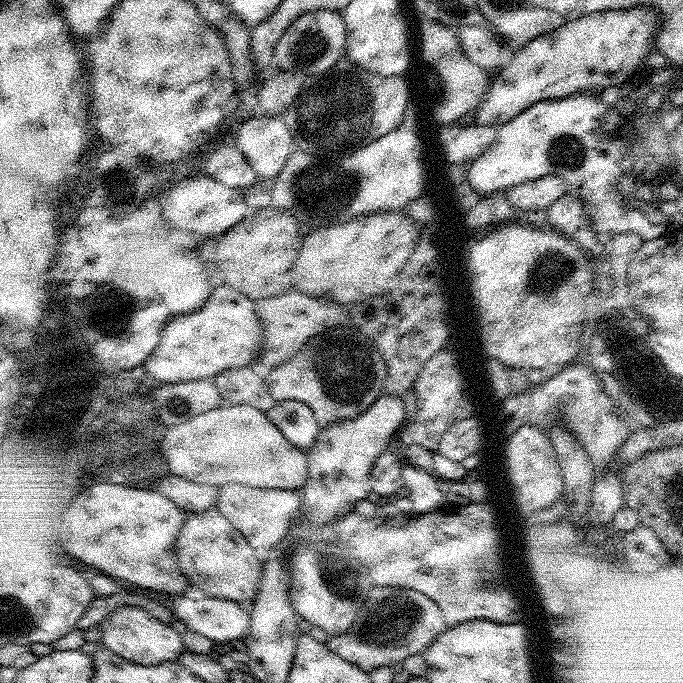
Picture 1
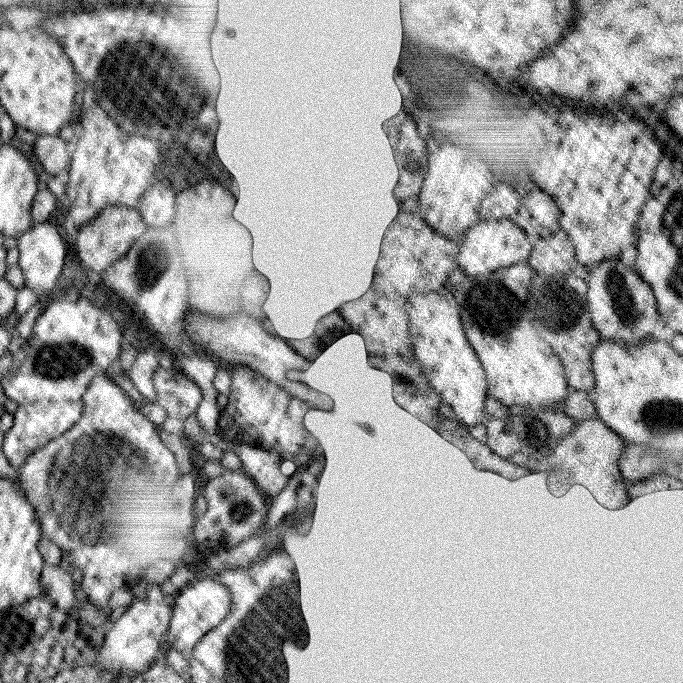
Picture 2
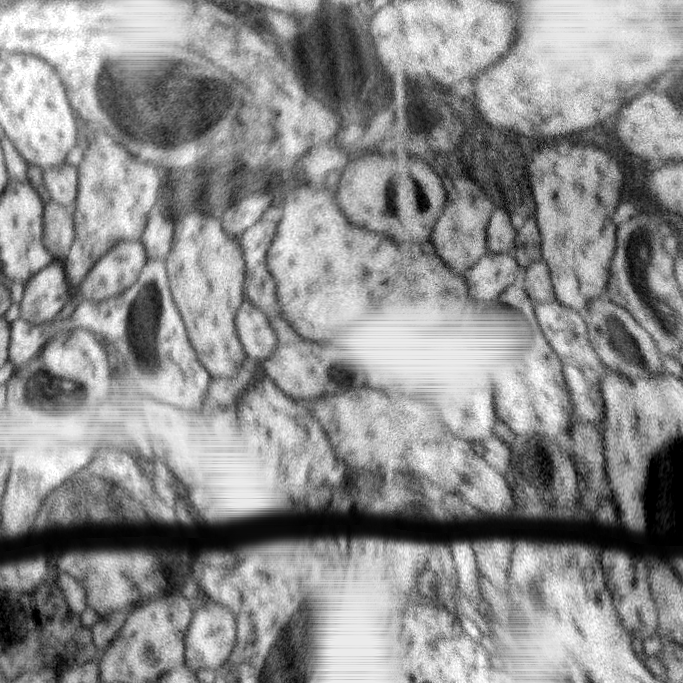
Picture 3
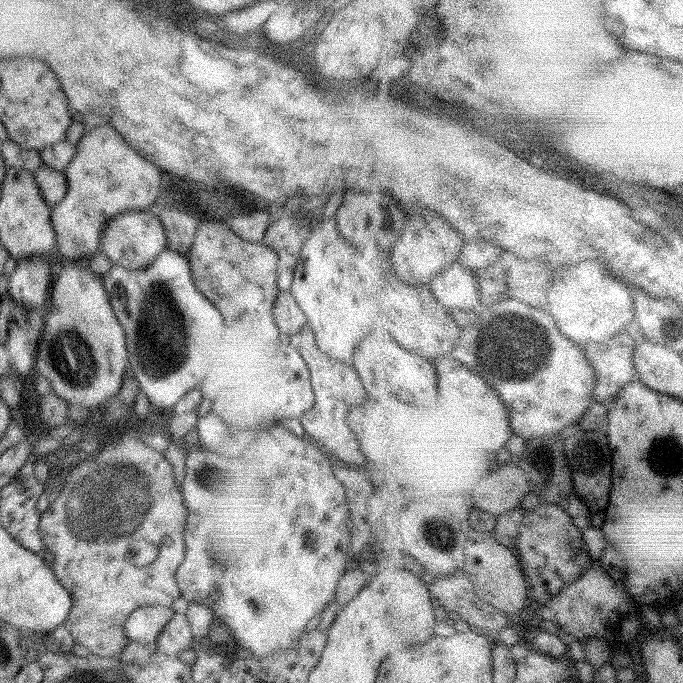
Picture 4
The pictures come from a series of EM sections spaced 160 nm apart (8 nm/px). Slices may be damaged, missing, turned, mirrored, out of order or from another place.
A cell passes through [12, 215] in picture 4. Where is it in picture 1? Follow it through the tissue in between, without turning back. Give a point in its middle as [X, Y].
[133, 633]

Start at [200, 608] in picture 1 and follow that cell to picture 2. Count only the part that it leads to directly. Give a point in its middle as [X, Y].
[42, 251]

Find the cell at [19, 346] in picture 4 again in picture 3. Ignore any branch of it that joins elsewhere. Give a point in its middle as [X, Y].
[145, 324]

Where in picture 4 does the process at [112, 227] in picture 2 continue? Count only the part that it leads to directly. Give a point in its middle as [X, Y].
[132, 241]

